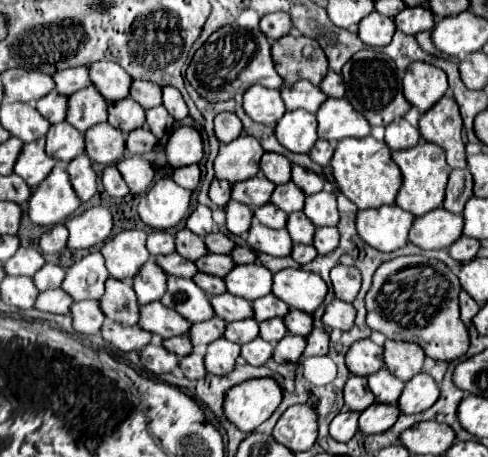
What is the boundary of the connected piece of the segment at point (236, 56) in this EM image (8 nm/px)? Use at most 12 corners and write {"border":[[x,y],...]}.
{"border":[[222,26],[186,70],[208,102],[282,86],[260,30]]}

